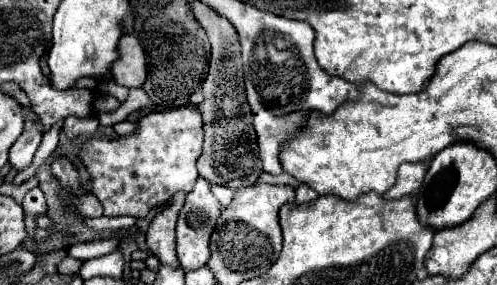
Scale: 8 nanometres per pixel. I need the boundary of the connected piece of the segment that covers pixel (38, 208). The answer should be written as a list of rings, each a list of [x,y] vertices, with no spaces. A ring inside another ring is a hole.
[[[33,188],[33,190],[27,192],[27,196],[23,200],[23,210],[25,210],[27,232],[29,232],[29,236],[33,236],[33,232],[35,232],[35,214],[45,214],[47,212],[47,204],[45,204],[45,196],[43,196],[41,188]]]

